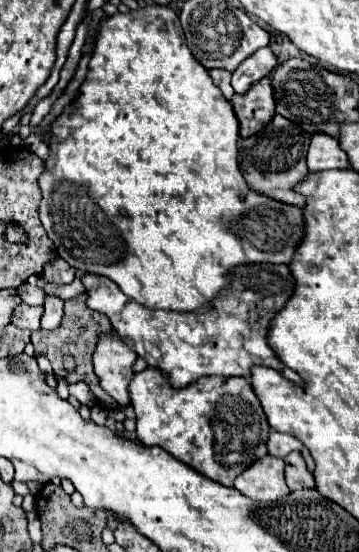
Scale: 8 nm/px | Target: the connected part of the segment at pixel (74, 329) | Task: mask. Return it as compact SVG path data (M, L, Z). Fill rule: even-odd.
M86 294L82 296L76 296L72 300L66 300L66 306L64 306L64 318L62 318L62 324L58 326L58 330L42 330L42 332L32 332L32 344L34 344L34 352L36 356L46 356L54 368L56 374L64 376L66 382L86 382L90 386L90 390L94 392L96 400L104 406L104 408L112 408L112 398L100 388L98 384L98 376L94 374L92 370L92 352L100 340L102 334L110 334L114 332L110 322L100 314L100 312L94 312L94 310L88 310L86 306ZM64 354L72 354L74 360L76 360L76 370L74 372L64 372L62 368L62 356Z

